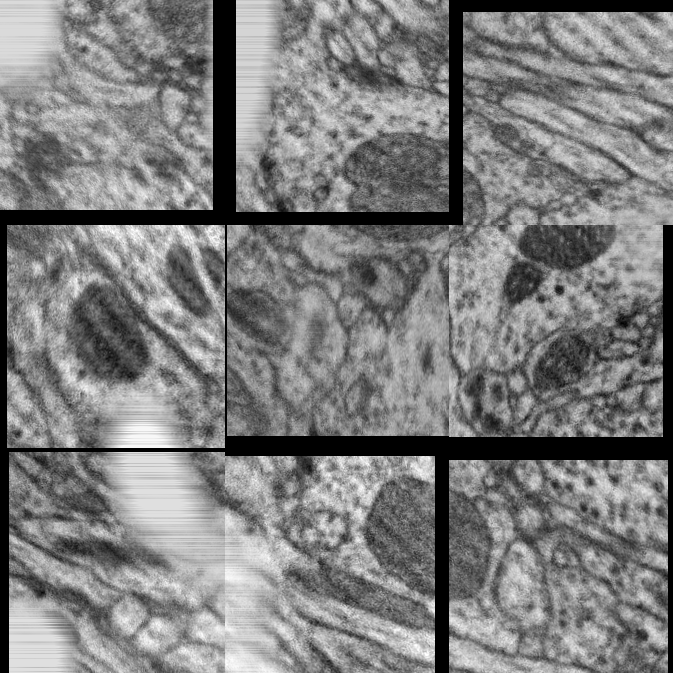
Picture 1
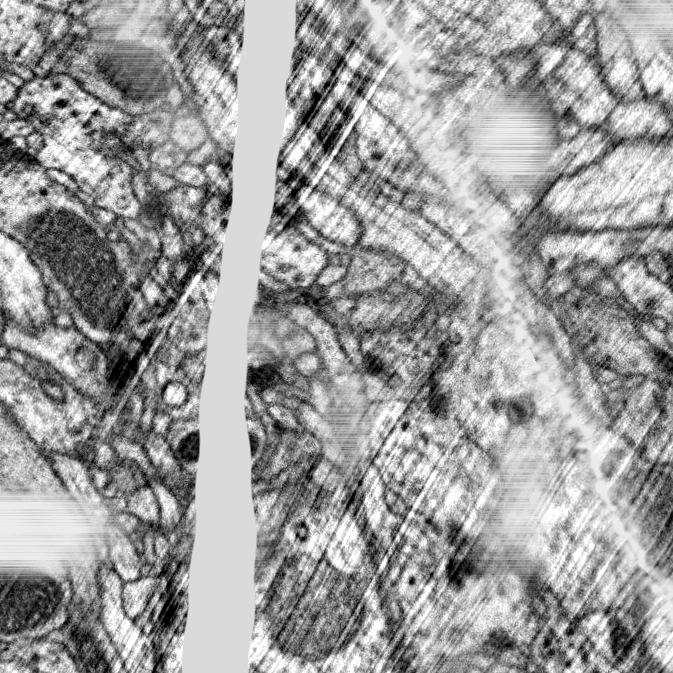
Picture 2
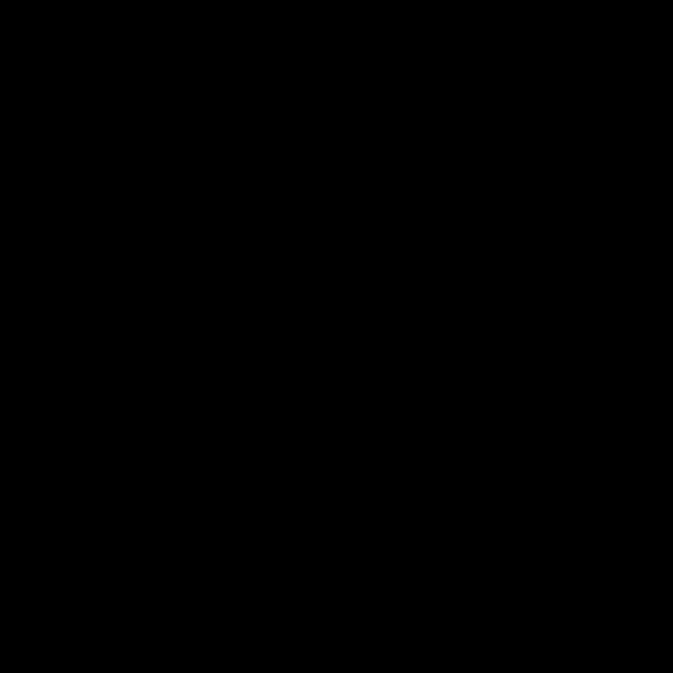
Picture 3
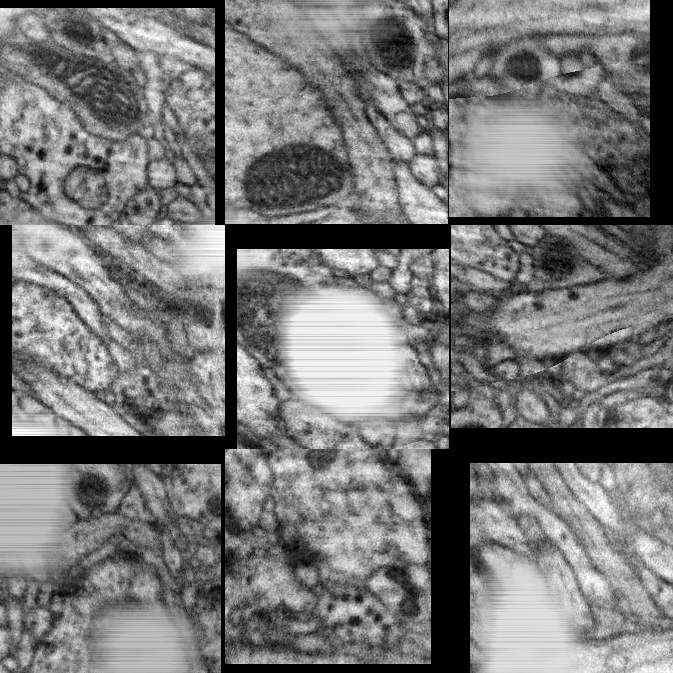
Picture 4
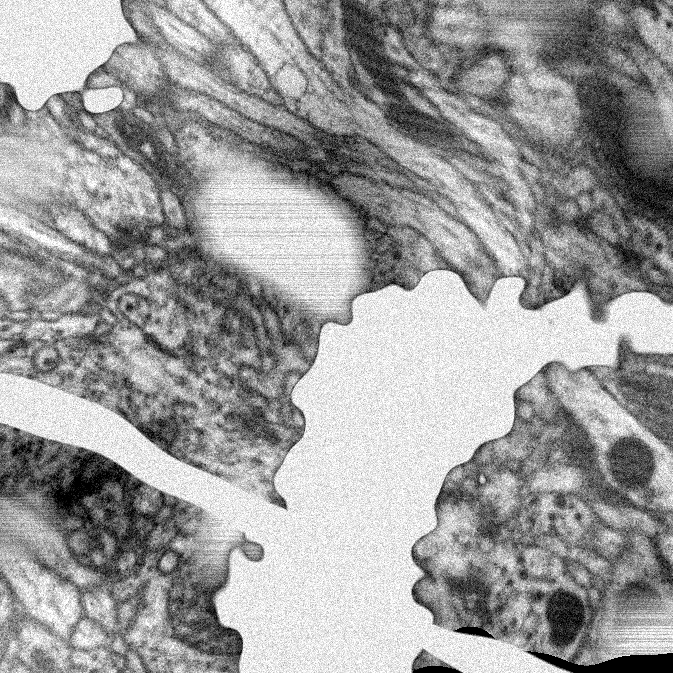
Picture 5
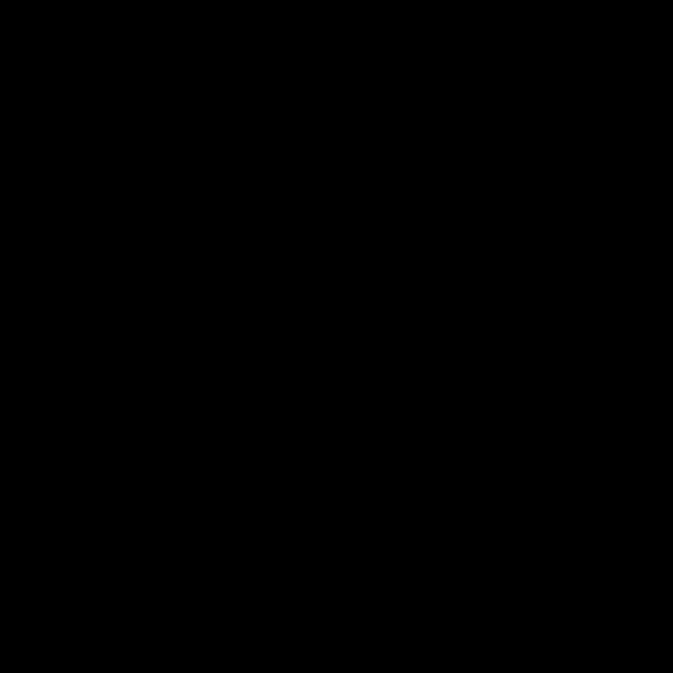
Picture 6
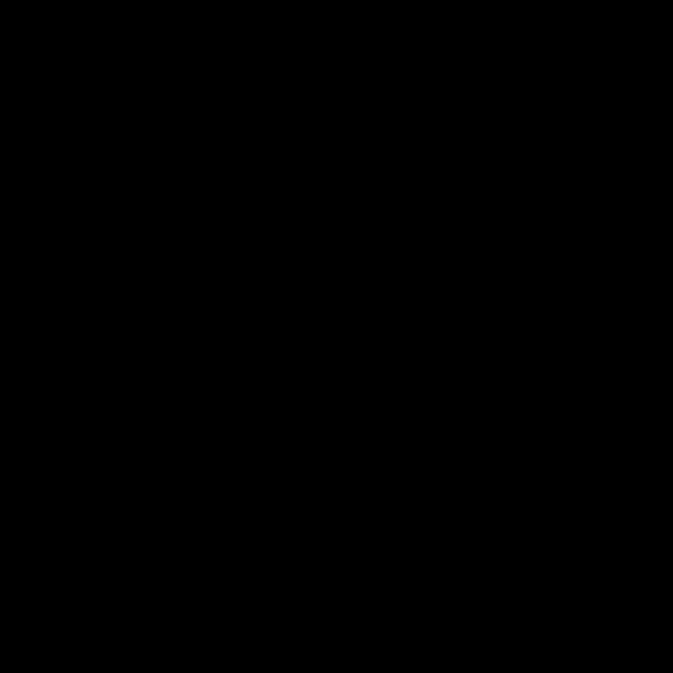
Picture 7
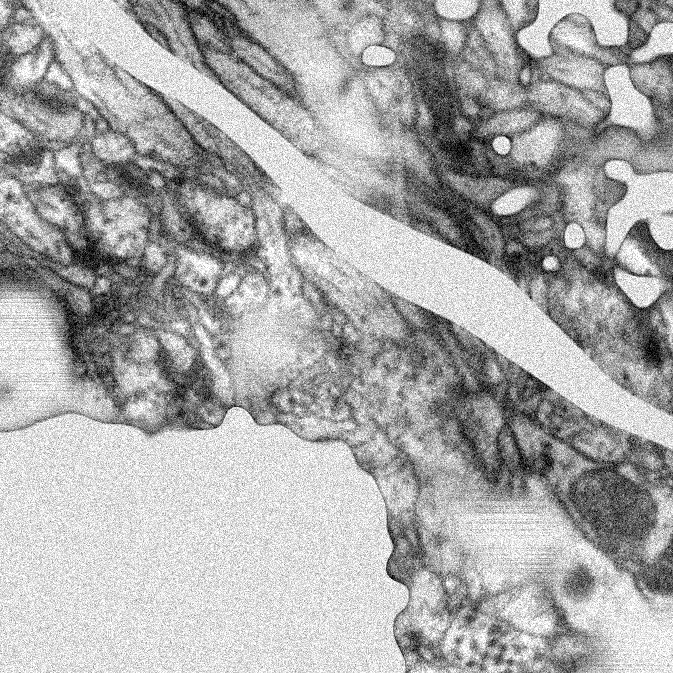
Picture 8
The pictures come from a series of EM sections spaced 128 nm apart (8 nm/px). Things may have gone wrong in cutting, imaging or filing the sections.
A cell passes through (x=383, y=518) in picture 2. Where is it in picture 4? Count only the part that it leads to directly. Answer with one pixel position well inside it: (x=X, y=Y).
(x=157, y=499)

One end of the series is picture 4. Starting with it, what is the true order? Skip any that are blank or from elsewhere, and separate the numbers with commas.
4, 2, 8, 5, 1

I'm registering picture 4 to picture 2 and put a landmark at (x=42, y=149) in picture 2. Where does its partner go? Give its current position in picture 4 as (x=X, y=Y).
(x=26, y=193)

